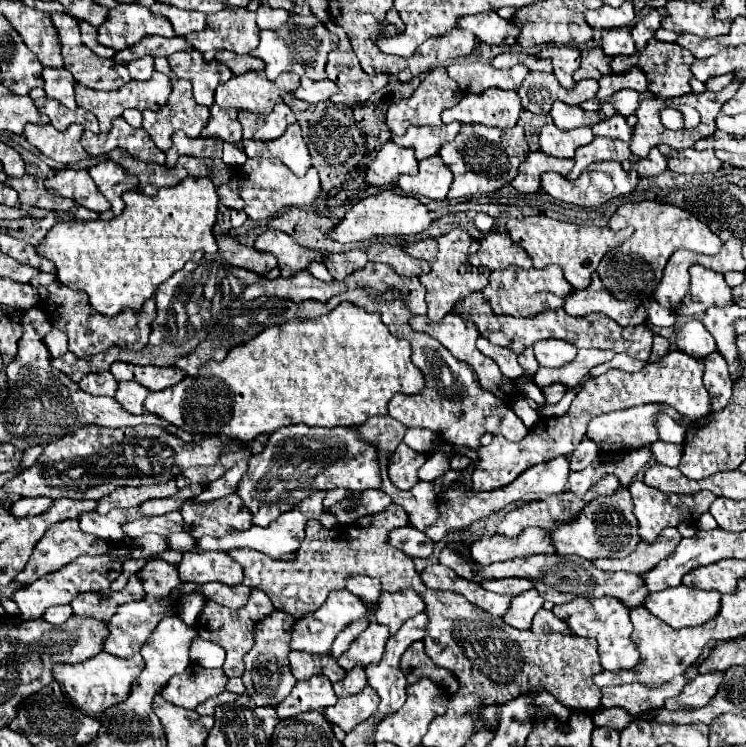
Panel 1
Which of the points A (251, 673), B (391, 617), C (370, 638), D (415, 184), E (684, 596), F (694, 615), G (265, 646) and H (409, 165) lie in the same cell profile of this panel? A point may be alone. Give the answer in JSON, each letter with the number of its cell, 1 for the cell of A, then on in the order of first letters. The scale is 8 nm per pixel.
{"A":1,"B":2,"C":3,"D":4,"E":5,"F":5,"G":1,"H":6}

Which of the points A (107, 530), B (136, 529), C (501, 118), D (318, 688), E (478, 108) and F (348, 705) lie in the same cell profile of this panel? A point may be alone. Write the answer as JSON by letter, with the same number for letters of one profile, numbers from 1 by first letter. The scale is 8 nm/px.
{"A":1,"B":2,"C":3,"D":4,"E":3,"F":5}

